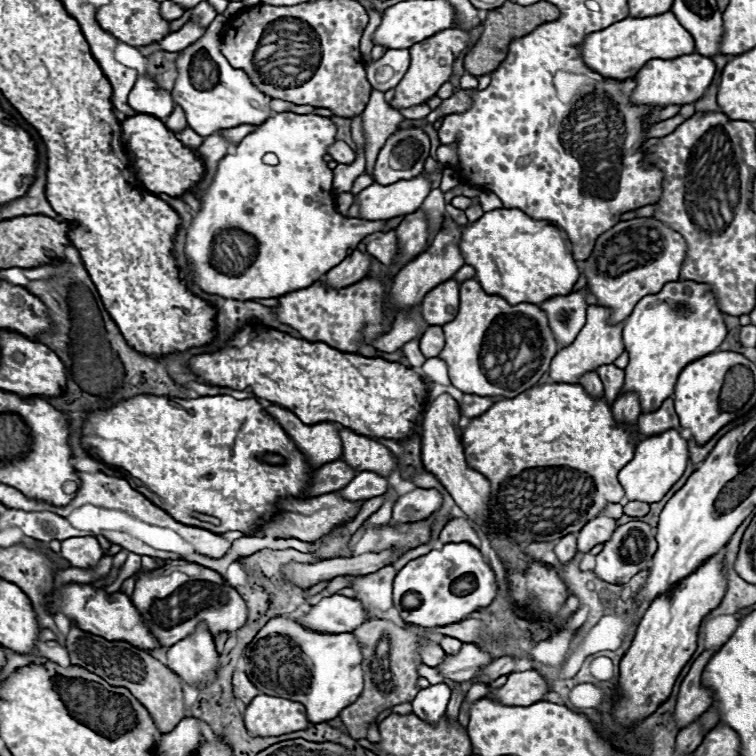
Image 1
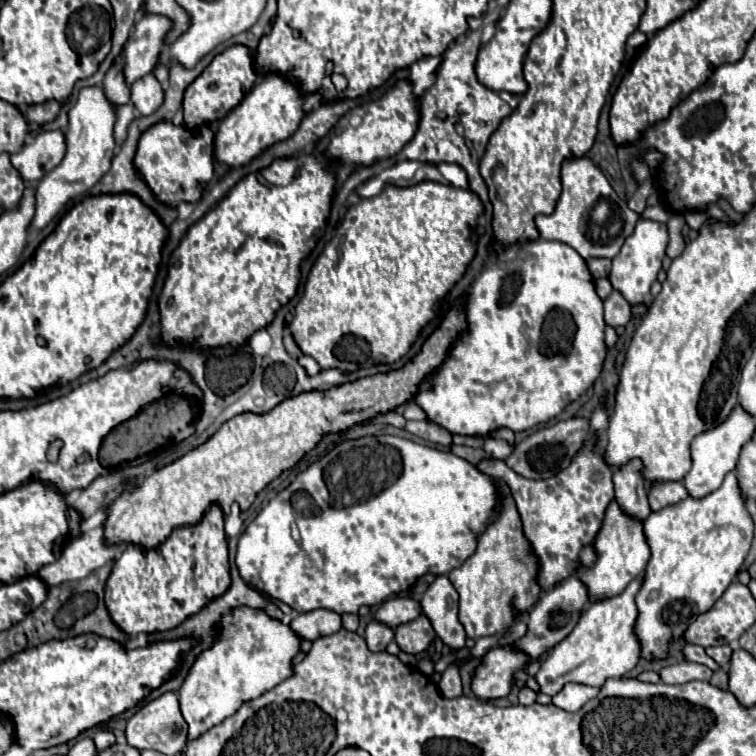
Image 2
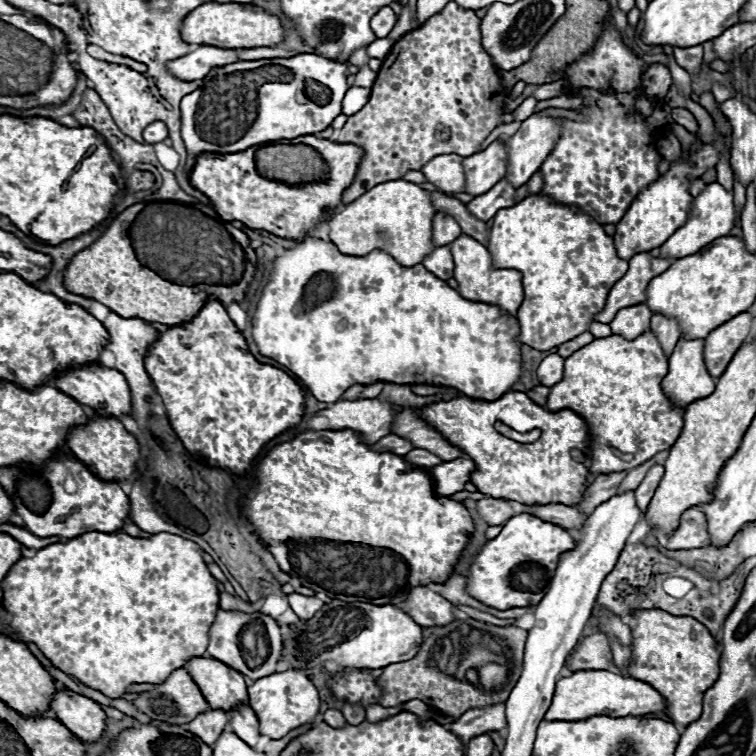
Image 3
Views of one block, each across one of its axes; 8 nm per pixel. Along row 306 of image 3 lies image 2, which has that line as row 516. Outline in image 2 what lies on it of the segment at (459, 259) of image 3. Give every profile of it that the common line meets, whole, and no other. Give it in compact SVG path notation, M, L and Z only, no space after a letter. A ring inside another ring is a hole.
M498 482L498 492L502 494L502 510L494 524L478 538L476 552L458 568L454 568L448 578L460 594L458 620L466 630L468 638L494 636L508 630L516 618L528 614L540 598L542 586L538 584L538 558L524 536L522 522L510 490L504 482Z

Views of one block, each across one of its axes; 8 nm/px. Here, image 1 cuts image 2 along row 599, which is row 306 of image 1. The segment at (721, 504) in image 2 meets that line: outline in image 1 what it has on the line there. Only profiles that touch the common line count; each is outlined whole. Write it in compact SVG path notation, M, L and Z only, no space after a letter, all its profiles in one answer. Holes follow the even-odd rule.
M692 280L664 284L658 294L644 296L624 322L622 338L630 362L624 368L626 380L622 392L638 392L642 412L654 412L672 396L676 376L684 370L684 364L716 352L726 332L724 314L708 284L696 284Z

